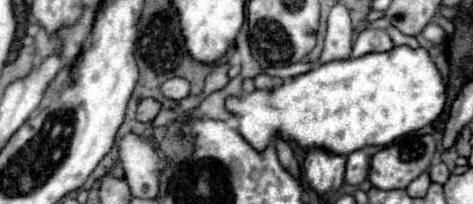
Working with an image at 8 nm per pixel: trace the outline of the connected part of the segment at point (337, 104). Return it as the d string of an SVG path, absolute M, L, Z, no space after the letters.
M392 47L384 53L368 53L358 59L330 61L298 75L290 83L284 83L270 91L254 91L248 97L230 97L226 107L240 121L240 135L258 151L262 151L276 133L284 139L298 143L300 147L322 147L338 155L350 155L366 145L384 147L406 133L418 131L430 125L444 111L446 83L440 69L432 63L430 53L424 47Z

